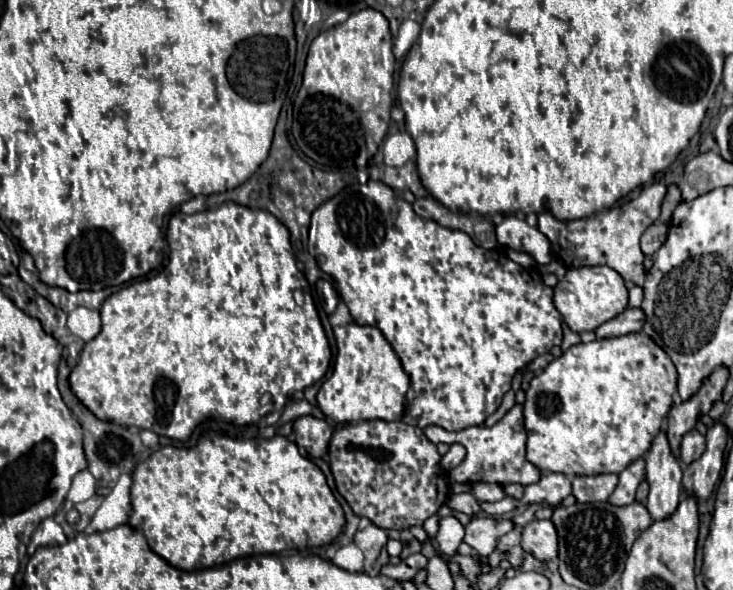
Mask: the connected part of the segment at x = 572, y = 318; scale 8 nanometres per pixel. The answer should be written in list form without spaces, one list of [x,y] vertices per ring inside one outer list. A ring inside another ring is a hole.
[[[579,267],[569,269],[565,277],[555,285],[555,307],[563,315],[571,331],[593,331],[601,323],[617,317],[627,307],[627,287],[617,271],[611,267]]]

